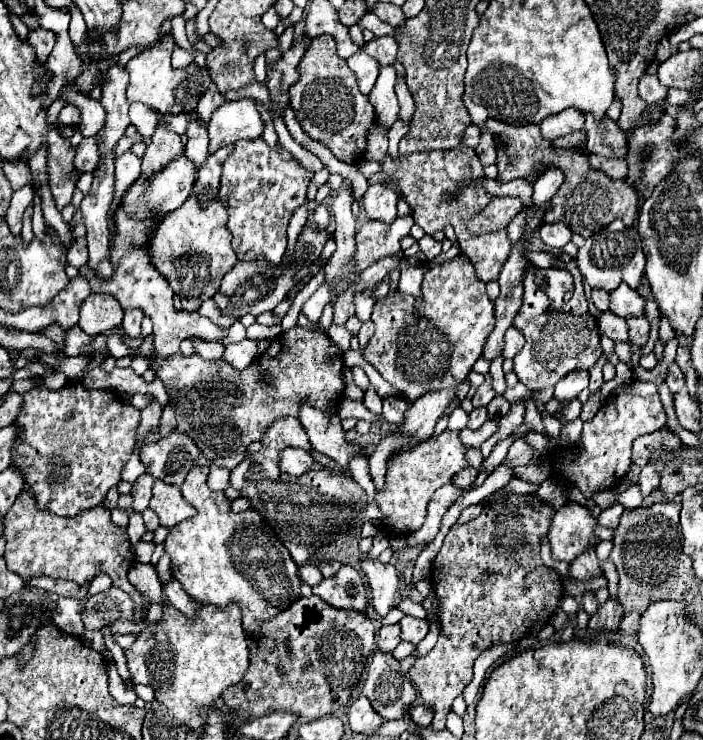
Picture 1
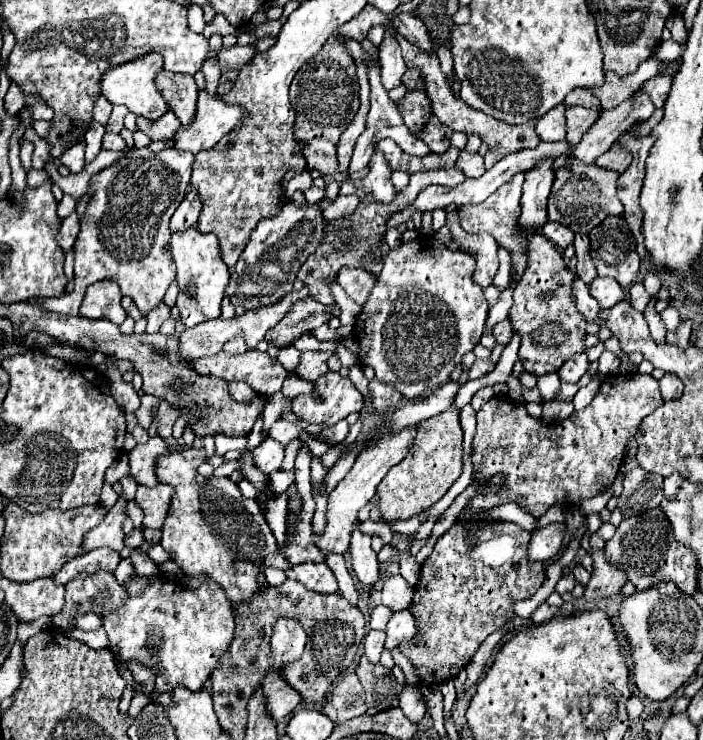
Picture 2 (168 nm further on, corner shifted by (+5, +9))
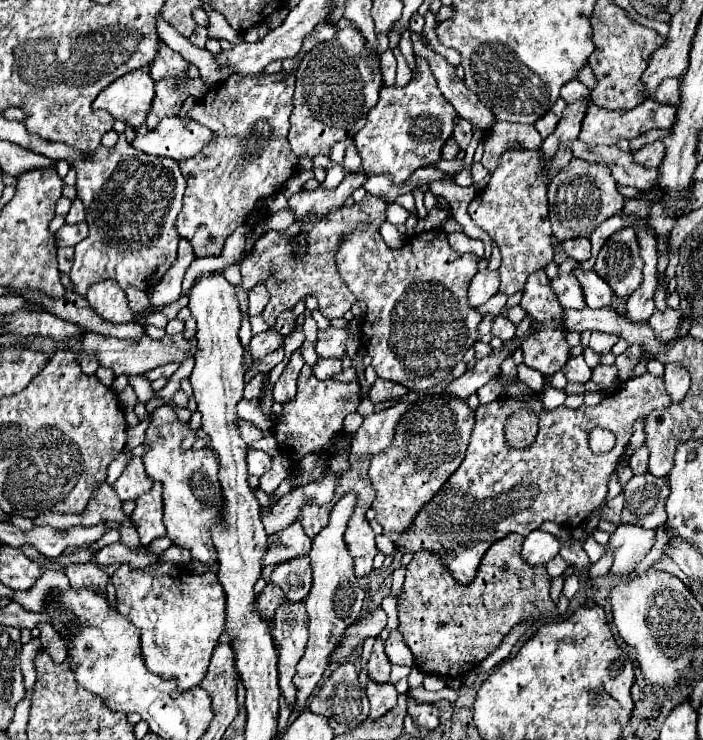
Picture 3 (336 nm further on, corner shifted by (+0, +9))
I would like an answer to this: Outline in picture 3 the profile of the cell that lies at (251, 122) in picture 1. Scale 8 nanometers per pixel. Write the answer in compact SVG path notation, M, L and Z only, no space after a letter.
M166 117L146 135L136 133L136 139L130 145L148 155L182 161L196 155L208 143L210 131L206 131L200 123L190 123L180 117Z

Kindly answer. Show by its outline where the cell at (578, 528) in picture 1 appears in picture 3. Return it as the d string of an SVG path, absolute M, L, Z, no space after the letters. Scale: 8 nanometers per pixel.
M532 531L522 543L522 559L530 565L546 565L558 555L558 539L544 531Z

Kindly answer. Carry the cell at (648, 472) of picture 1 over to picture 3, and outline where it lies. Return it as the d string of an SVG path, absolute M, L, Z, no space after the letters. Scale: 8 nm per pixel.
M650 473L634 475L624 487L624 509L622 523L642 525L656 529L666 523L664 501L668 497L668 483Z

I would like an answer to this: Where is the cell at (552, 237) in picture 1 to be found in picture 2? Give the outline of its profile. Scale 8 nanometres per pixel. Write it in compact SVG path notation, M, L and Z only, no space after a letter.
M547 221L543 227L541 227L541 233L551 241L551 243L555 243L557 247L561 247L561 249L565 249L567 245L571 245L573 243L573 231L569 231L569 227L565 227L565 225L561 225L561 223L551 223L551 221Z

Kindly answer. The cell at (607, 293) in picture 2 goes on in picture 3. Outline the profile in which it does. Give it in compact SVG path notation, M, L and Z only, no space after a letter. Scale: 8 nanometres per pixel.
M576 265L572 269L572 275L578 279L586 305L590 309L600 309L600 307L608 307L612 303L612 291L610 285L594 271L584 271L580 265Z

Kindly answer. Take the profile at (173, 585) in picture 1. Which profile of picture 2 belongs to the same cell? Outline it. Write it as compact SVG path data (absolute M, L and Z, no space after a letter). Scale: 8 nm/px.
M133 553L131 555L131 561L135 565L137 575L149 575L149 577L153 577L153 575L159 573L157 565L147 557L147 553Z

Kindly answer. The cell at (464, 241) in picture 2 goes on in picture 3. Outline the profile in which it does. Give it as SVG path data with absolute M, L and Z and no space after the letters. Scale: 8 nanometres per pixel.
M480 271L480 273L476 273L470 287L468 287L468 303L472 307L480 307L492 295L498 293L498 287L500 287L498 271Z

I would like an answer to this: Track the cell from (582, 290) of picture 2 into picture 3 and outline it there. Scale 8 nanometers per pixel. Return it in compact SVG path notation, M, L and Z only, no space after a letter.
M558 275L550 279L552 291L558 295L558 301L564 309L584 309L586 303L582 299L582 289L578 287L578 281L574 275Z

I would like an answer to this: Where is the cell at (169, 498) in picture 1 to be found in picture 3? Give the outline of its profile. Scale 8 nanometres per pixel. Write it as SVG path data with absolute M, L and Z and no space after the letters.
M154 483L146 495L136 499L136 509L130 519L138 531L142 547L148 547L154 539L166 535L162 523L162 483Z

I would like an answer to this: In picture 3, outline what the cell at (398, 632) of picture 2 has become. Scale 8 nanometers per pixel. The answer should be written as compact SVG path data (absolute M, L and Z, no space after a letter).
M392 631L390 637L386 639L386 657L390 663L398 663L398 665L414 665L414 655L408 649L408 645L402 639L400 631Z

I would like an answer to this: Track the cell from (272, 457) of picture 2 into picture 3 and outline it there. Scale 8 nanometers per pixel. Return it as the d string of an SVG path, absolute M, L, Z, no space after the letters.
M248 449L246 461L248 461L250 475L256 475L256 477L262 477L270 469L270 465L272 465L270 455L264 453L264 451L260 451L260 449Z

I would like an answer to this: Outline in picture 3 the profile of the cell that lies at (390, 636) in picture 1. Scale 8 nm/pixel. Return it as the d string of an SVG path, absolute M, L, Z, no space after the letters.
M380 637L374 641L374 649L372 649L372 655L368 659L366 675L370 681L376 681L376 683L388 683L390 681L390 661L386 659L384 641Z

